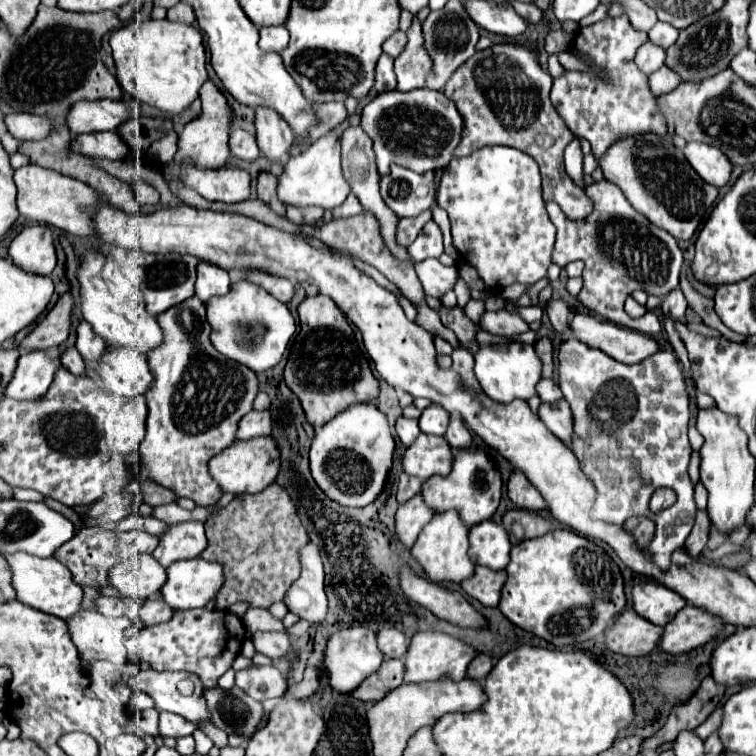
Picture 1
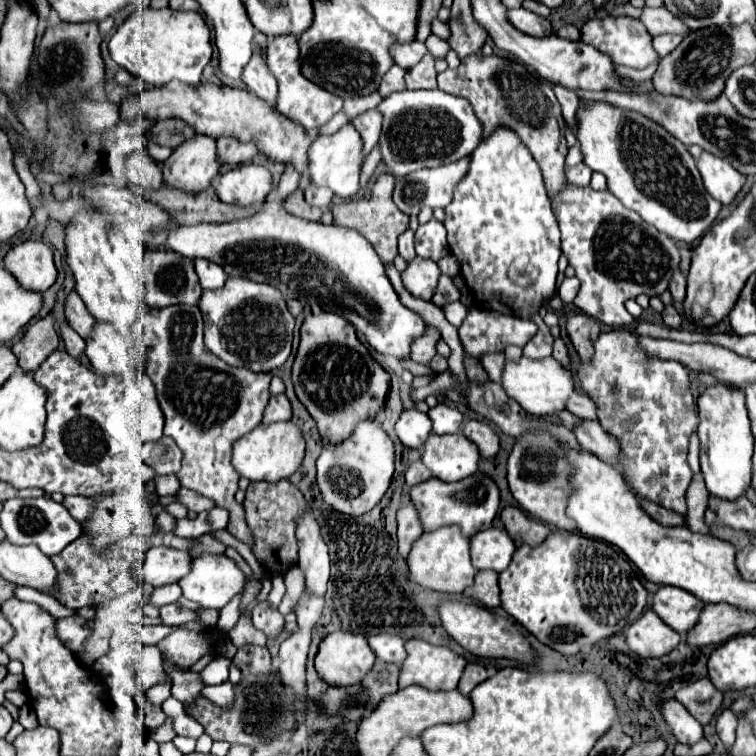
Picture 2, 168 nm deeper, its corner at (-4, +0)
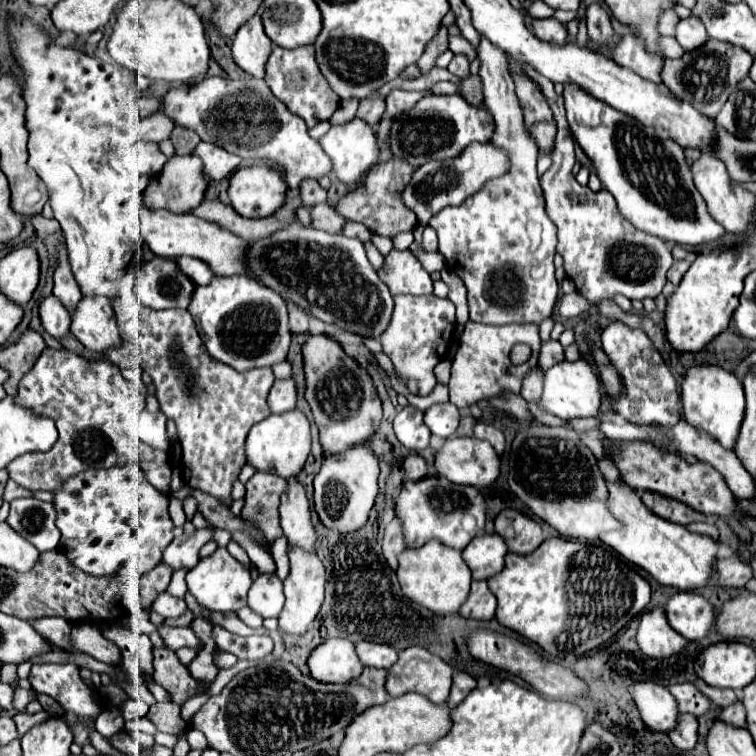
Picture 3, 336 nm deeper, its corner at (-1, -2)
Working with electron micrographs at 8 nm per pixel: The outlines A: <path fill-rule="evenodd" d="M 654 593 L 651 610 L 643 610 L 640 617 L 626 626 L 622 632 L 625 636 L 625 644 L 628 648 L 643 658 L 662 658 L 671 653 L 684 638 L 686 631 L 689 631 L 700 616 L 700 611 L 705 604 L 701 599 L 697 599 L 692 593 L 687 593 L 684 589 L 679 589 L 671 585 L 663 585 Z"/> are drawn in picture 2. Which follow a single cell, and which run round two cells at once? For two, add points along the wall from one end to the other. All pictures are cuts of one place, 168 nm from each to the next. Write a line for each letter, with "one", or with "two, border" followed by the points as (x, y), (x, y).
A: two, border (650, 610), (666, 623), (682, 637)

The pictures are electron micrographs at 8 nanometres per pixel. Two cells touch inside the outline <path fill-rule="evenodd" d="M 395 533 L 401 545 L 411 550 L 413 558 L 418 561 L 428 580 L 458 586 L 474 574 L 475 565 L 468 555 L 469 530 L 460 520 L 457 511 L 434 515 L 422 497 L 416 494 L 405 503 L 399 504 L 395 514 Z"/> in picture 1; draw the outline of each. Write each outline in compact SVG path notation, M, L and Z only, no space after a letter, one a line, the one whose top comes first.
M419 494L411 497L405 503L399 504L395 514L395 533L397 540L406 549L412 549L422 529L434 517L432 511L422 500Z
M447 511L434 515L430 522L422 529L411 549L413 558L418 561L428 580L452 586L458 586L462 581L472 577L475 565L469 559L469 530L457 511Z

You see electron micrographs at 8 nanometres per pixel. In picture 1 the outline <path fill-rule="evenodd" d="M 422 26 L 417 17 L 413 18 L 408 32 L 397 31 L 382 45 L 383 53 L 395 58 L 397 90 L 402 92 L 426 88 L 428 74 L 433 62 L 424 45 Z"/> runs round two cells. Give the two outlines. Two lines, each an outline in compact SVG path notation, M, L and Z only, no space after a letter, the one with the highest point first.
M413 18L410 30L406 32L407 44L400 56L395 57L394 69L397 76L397 90L402 92L426 88L428 74L433 62L425 48L422 26Z
M397 31L394 35L386 39L382 45L383 53L386 53L389 57L395 58L402 54L407 44L406 32Z

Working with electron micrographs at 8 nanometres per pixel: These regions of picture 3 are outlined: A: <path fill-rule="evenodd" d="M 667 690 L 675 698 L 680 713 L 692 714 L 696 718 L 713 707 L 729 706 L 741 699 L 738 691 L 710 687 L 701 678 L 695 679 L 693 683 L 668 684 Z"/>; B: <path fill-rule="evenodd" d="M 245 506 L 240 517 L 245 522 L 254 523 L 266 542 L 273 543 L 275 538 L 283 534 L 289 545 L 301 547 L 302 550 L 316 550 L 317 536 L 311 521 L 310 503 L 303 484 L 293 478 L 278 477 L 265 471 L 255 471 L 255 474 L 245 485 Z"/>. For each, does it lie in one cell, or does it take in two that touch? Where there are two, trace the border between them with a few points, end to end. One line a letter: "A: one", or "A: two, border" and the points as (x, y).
A: two, border (693, 682), (694, 686), (713, 706)
B: two, border (286, 480), (287, 488), (279, 497), (278, 507), (278, 523), (282, 533)

